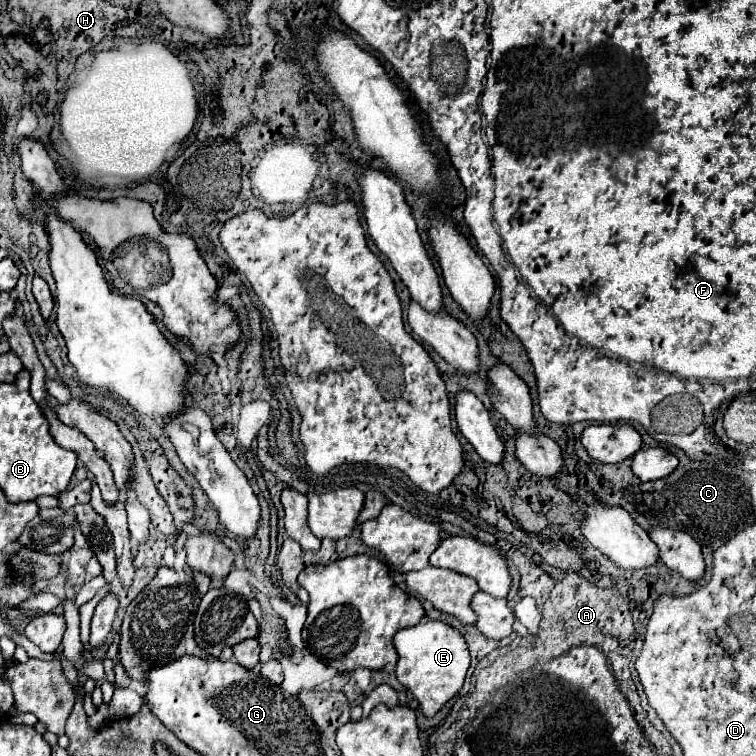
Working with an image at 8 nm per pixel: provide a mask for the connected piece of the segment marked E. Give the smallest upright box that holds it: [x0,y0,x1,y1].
[394,621,470,717]

